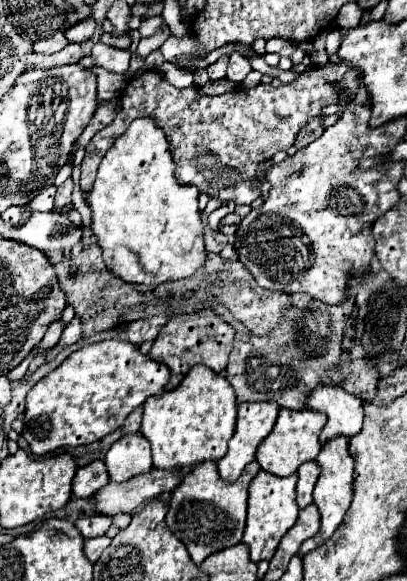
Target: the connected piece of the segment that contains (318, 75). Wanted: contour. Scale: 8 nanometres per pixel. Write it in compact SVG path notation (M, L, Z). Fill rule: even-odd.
M328 62L324 66L312 66L294 82L280 84L278 88L258 84L250 90L236 90L232 94L212 98L200 94L196 86L176 90L156 70L146 70L142 76L132 78L122 90L120 110L112 124L102 128L88 142L80 164L80 188L84 192L90 188L102 156L128 128L128 124L134 118L152 116L166 134L172 158L178 166L176 178L180 184L194 184L200 192L206 192L210 198L218 198L222 202L232 200L234 204L252 204L260 196L258 186L254 184L256 166L270 160L276 152L288 150L300 128L304 128L310 118L322 116L322 110L328 104L338 104L342 98L352 100L358 92L360 80L360 70L350 62L340 62L340 66ZM336 84L340 84L342 92L336 90Z

